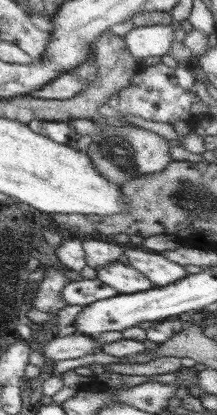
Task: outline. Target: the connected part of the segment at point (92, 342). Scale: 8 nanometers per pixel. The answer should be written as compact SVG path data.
M76 331L61 333L44 345L42 355L49 358L52 363L68 358L80 358L84 354L95 352L95 348L99 346L97 339L99 339L98 335L91 337Z

